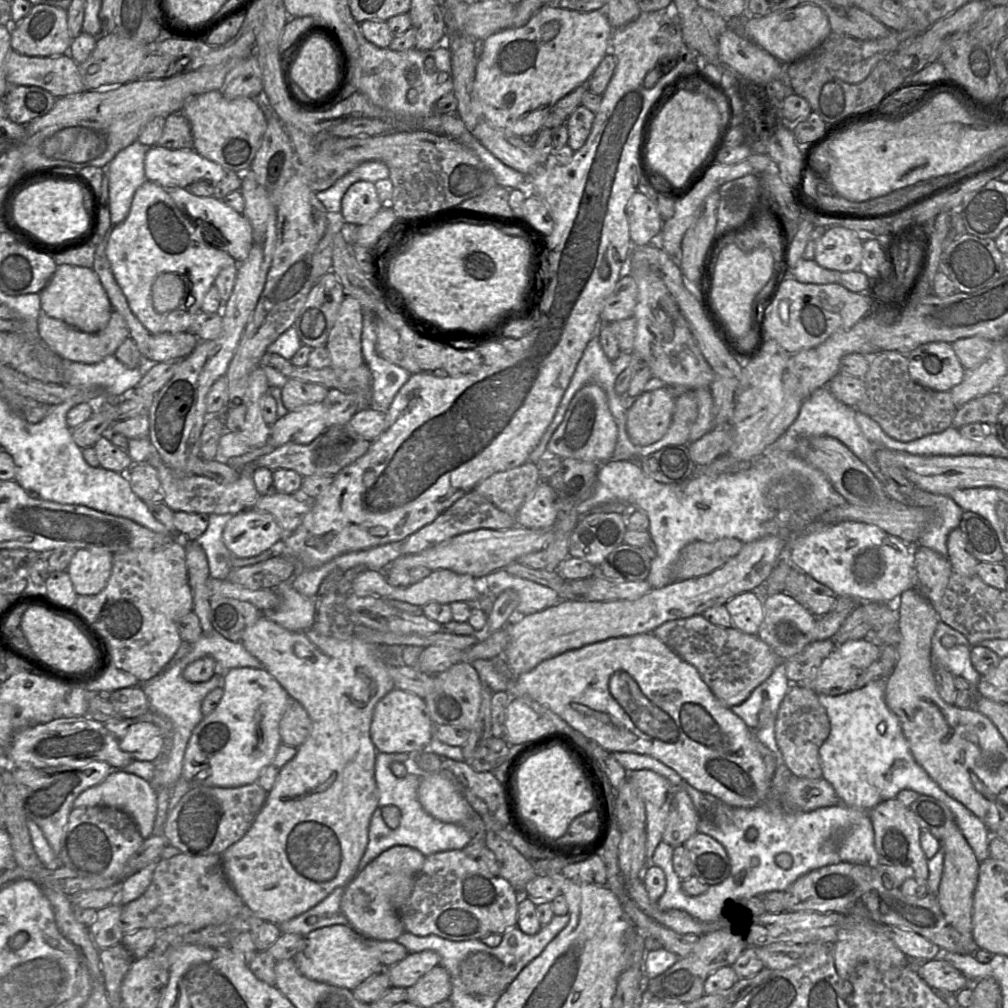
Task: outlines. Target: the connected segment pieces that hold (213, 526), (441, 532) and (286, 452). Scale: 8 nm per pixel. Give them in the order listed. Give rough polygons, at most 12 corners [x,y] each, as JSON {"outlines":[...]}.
{"outlines":[[[209,514],[195,541],[203,548],[209,576],[226,580],[233,568],[263,561],[275,550],[239,558],[222,533],[232,514]],[[473,489],[402,541],[422,552],[483,528],[506,530],[516,516]],[[348,424],[287,443],[248,465],[335,476],[371,441]]]}

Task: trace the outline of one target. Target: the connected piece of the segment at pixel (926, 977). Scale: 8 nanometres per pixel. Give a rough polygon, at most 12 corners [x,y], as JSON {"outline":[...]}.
{"outline":[[943,959],[920,962],[917,974],[934,990],[957,994],[969,979]]}

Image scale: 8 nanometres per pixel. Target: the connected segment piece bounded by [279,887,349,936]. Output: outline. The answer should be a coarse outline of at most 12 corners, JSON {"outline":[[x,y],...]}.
{"outline":[[345,887],[279,925],[281,933],[307,936],[336,924],[348,925],[341,910]]}

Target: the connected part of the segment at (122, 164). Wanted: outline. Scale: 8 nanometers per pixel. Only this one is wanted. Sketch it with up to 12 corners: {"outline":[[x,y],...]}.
{"outline":[[136,140],[106,167],[112,227],[147,180],[148,148]]}

